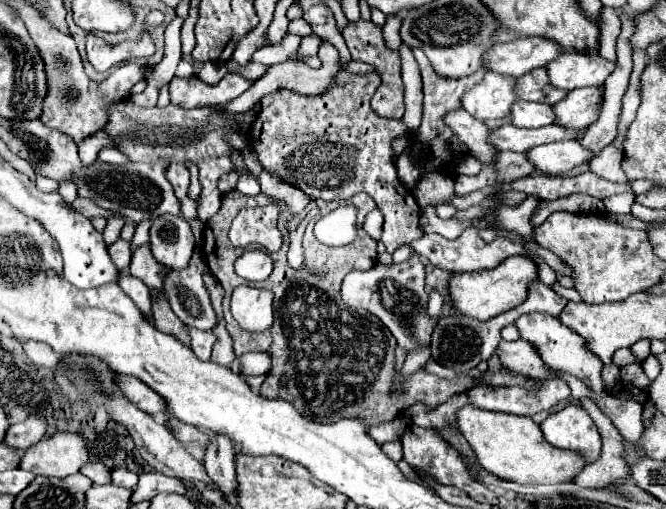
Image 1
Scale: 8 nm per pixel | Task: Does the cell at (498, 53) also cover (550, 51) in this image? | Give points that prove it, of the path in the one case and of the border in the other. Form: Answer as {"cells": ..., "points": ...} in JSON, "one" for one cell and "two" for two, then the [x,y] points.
{"cells":"one","points":[[520,63]]}

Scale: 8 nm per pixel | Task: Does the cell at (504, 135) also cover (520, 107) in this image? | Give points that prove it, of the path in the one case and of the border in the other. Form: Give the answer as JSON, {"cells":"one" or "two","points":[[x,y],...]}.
{"cells":"two","points":[[507,122],[510,122],[513,126],[516,126],[517,128],[524,129],[542,128],[545,126],[550,126],[554,123]]}

